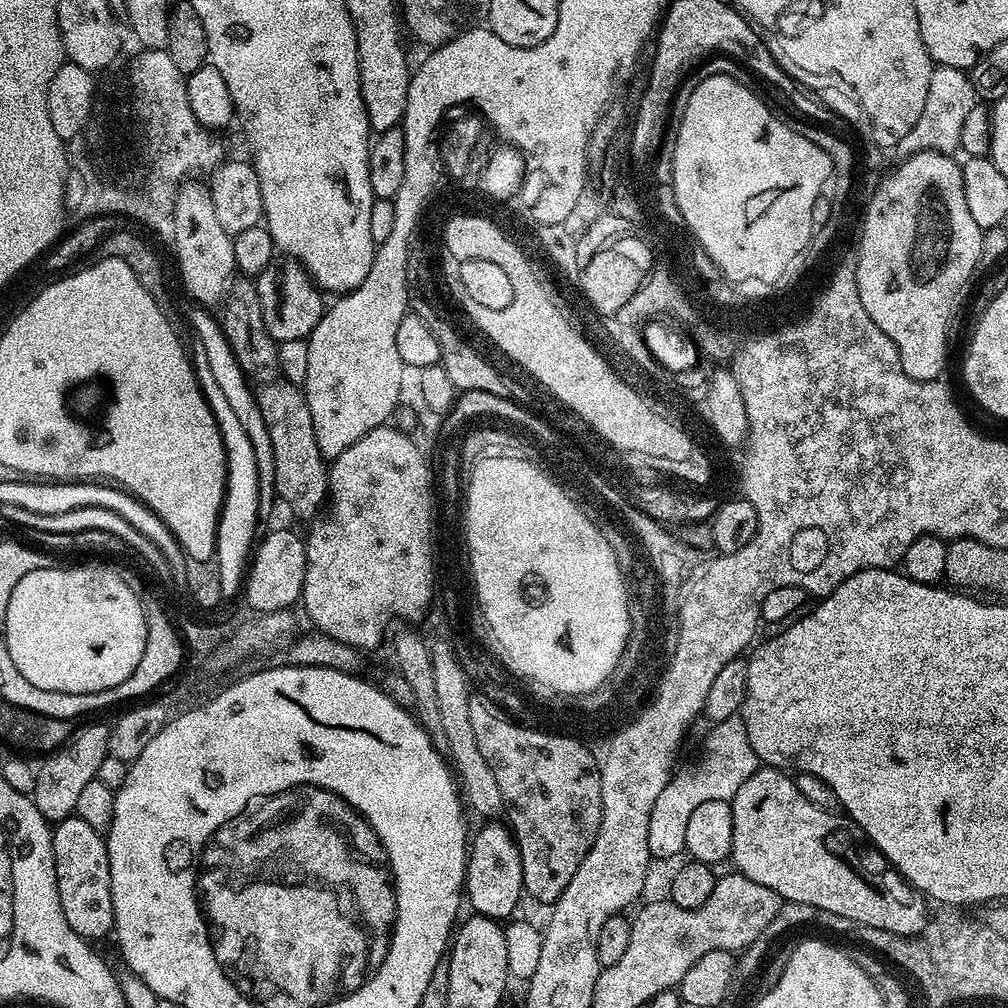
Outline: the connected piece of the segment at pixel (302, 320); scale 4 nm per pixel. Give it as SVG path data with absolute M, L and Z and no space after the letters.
M295 258L281 259L281 264L272 262L262 269L255 277L256 293L262 306L264 325L272 339L281 342L285 340L305 340L318 326L326 311L326 300L321 289L317 287L308 271Z

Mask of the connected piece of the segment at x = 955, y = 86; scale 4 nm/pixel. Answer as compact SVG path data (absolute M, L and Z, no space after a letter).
M933 67L930 74L930 91L926 94L926 106L922 106L922 118L914 122L914 130L898 142L894 152L897 157L907 158L915 152L955 153L960 147L962 122L978 103L978 93L973 77L962 68Z

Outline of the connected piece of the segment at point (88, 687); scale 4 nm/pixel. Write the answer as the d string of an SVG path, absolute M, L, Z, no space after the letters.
M100 562L81 564L84 564L81 568L49 566L26 574L26 578L22 578L22 582L18 582L18 586L14 586L14 594L10 594L10 606L6 606L6 614L2 617L2 624L4 624L2 641L9 647L10 658L14 662L14 666L18 666L18 670L22 674L22 678L26 678L26 682L34 682L34 686L38 686L42 690L62 694L94 694L102 690L110 690L114 686L126 682L126 678L130 678L134 674L134 670L138 670L138 662L142 662L142 654L146 650L148 617L144 615L141 597L136 597L135 590L114 569L103 568L100 565L103 563Z

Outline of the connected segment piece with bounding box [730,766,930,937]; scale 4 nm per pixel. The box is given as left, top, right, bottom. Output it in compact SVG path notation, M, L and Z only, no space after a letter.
M771 766L757 768L750 778L746 778L746 782L742 782L742 786L738 786L738 794L734 794L730 803L734 814L734 842L730 860L736 863L733 864L735 871L762 886L770 886L781 901L814 906L819 912L838 914L842 918L850 918L858 926L874 926L895 936L919 937L928 928L930 920L924 917L923 910L908 900L896 900L895 894L888 892L878 873L867 872L864 868L856 872L852 860L860 856L855 848L856 839L862 836L860 827L847 815L814 806L814 802L810 802L810 798L798 790L795 779L787 771Z

